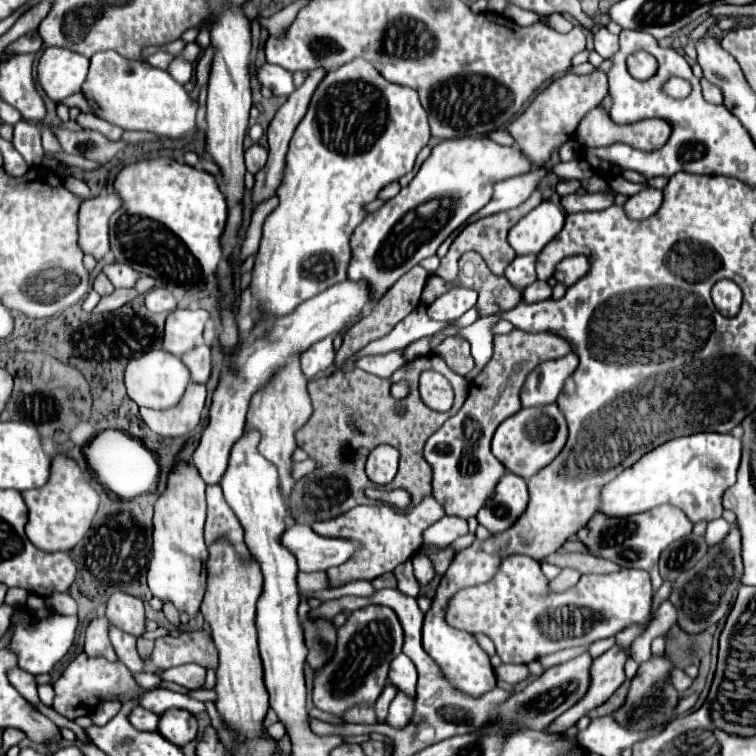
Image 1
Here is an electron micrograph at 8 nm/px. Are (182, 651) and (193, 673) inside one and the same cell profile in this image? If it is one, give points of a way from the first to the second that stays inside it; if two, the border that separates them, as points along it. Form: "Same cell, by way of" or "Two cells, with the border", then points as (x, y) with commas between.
Two cells, with the border (161, 671), (169, 670), (173, 667), (180, 667), (182, 666), (182, 664), (189, 663), (198, 663), (207, 669)

